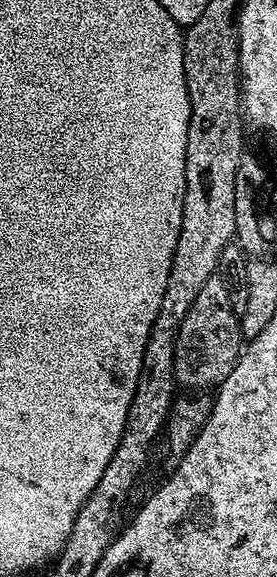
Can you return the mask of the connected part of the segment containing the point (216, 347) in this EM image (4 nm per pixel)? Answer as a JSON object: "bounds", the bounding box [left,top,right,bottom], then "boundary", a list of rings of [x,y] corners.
{"bounds":[175,277,241,393],"boundary":[[[213,277],[201,285],[197,301],[193,301],[189,313],[185,313],[175,342],[175,381],[180,388],[195,393],[218,388],[238,363],[241,354],[239,316],[230,304],[230,295],[228,284],[226,286],[219,277]]]}

